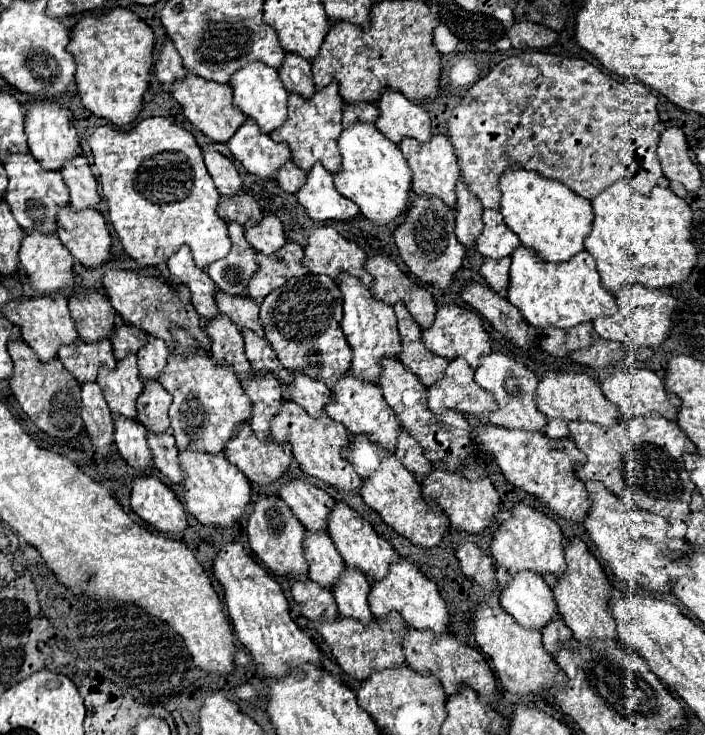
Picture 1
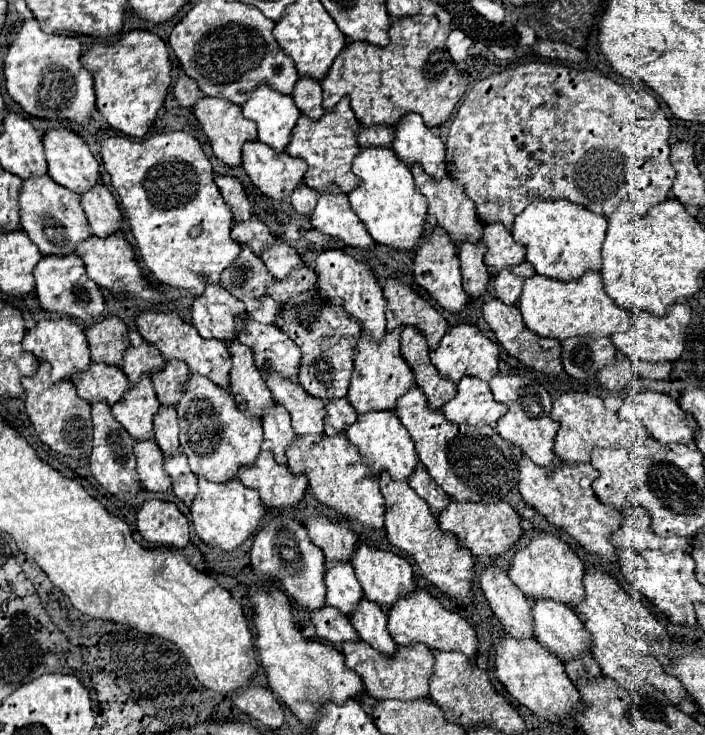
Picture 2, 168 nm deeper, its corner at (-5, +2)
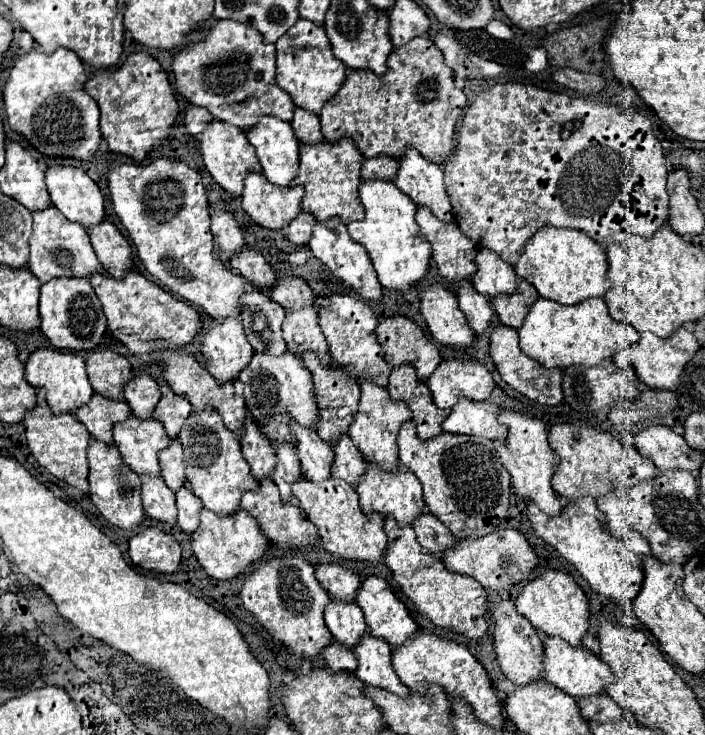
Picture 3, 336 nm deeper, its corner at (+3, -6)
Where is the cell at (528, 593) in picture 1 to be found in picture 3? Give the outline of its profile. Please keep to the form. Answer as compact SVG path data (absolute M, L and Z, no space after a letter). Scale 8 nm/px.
M556 636L544 640L544 668L546 668L544 680L574 698L590 698L598 694L606 694L608 684L612 684L612 672L606 662L602 662L590 650L574 648Z

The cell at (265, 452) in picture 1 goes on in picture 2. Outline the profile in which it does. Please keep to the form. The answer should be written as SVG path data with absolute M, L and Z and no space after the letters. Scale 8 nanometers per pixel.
M268 450L260 452L252 468L240 468L238 478L244 486L256 490L262 502L272 508L296 508L308 486L304 474L292 474L290 468L278 464Z

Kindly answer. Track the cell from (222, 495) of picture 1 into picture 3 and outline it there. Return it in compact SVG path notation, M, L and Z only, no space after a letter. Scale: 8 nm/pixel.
M204 508L200 520L202 522L200 522L198 530L192 534L192 550L194 550L194 556L198 558L200 566L206 570L206 574L210 578L232 580L232 578L244 574L246 568L252 562L258 562L268 550L268 538L262 536L258 522L252 516L248 516L248 512L244 512L244 510L238 510L232 516L220 518L214 512L208 512Z

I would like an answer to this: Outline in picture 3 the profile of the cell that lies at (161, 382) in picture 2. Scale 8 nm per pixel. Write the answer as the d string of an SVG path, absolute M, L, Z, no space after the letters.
M168 392L160 398L156 412L154 412L154 418L158 422L162 422L166 434L170 438L178 438L178 434L184 428L190 412L192 412L192 406L188 404L186 398L180 398L174 392Z

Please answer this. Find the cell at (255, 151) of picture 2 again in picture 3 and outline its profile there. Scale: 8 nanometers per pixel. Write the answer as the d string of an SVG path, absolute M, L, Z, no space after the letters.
M248 174L244 180L242 208L262 228L282 230L302 210L304 188L280 188L266 180L264 174Z

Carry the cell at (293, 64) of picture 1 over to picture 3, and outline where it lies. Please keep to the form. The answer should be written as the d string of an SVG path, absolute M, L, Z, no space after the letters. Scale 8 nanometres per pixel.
M296 108L292 128L294 128L294 134L296 134L300 144L320 144L320 142L324 142L324 136L320 132L320 120L318 120L316 114L312 114L308 110Z

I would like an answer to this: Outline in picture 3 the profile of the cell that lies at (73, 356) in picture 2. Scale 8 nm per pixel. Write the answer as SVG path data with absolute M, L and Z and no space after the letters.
M40 348L40 350L32 352L28 358L28 364L26 364L26 380L30 386L46 390L46 402L48 402L50 410L56 414L76 412L94 394L94 390L88 382L88 376L86 376L84 358L78 352L62 352L56 348Z

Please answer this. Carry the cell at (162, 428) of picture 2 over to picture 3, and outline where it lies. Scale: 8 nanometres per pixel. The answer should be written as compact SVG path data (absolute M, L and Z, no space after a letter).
M172 440L170 448L162 450L158 454L160 466L162 466L162 478L166 486L176 492L186 484L186 474L184 474L184 450L178 440Z

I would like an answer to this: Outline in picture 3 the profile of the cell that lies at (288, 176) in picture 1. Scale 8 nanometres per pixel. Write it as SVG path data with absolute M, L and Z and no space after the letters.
M300 212L284 230L282 234L294 244L294 246L308 246L308 240L312 236L312 228L316 224L316 218L308 212Z

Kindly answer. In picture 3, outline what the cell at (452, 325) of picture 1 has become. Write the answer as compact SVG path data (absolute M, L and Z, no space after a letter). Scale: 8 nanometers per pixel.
M470 360L442 362L426 384L440 408L452 408L458 398L484 402L496 386L486 366Z

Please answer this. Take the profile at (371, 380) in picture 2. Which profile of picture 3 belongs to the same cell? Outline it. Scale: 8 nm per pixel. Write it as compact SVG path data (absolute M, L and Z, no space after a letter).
M362 380L360 390L362 390L360 406L354 416L352 426L348 428L348 436L352 436L356 448L360 448L366 462L374 462L378 466L384 466L386 472L394 472L400 464L398 462L398 444L396 444L398 430L404 422L412 420L412 412L404 402L396 404L388 396L388 390L382 386L376 386L372 380Z

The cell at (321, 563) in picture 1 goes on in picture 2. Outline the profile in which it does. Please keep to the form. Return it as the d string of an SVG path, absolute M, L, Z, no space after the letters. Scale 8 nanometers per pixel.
M326 562L324 584L326 584L326 604L338 608L346 616L364 596L350 562Z

